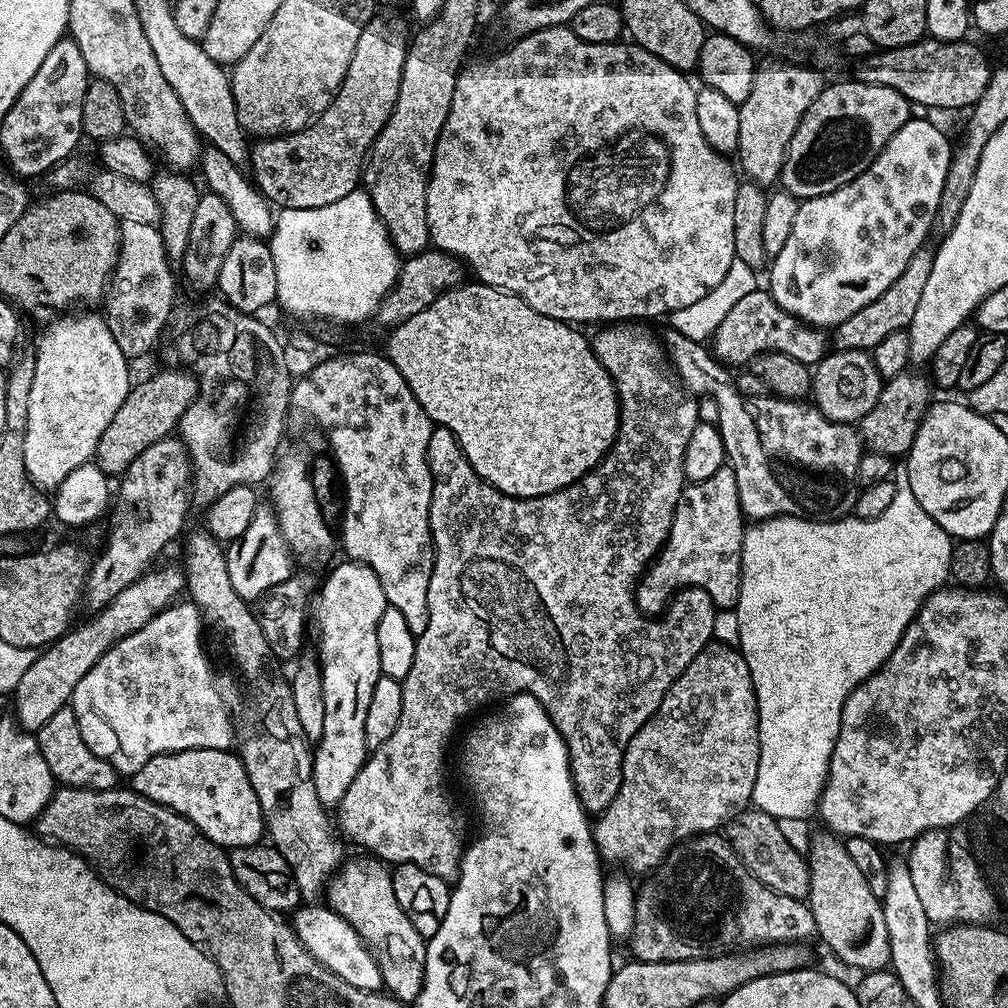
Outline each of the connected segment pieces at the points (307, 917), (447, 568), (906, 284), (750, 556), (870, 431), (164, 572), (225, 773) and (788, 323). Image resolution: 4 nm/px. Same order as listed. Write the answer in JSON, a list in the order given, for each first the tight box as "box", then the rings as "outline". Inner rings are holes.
[{"box":[294,906,384,992],"outline":[[[327,906],[312,908],[300,916],[300,921],[294,924],[294,931],[304,943],[305,950],[310,953],[326,970],[333,972],[342,980],[358,990],[380,992],[384,988],[384,979],[376,957],[350,926],[337,912]]]},{"box":[334,326,718,882],"outline":[[[608,326],[603,329],[605,332],[600,332],[596,336],[595,343],[604,344],[604,349],[601,347],[598,352],[600,361],[615,382],[616,392],[620,396],[620,429],[616,440],[612,443],[612,450],[604,455],[604,459],[591,472],[586,473],[582,479],[574,481],[570,486],[554,494],[525,500],[502,494],[494,486],[487,484],[470,466],[466,454],[462,454],[450,430],[439,426],[432,429],[428,447],[428,465],[432,471],[430,530],[434,555],[428,591],[426,630],[422,630],[422,634],[416,637],[414,666],[410,666],[410,674],[406,674],[406,678],[402,681],[402,718],[398,718],[398,727],[394,729],[394,734],[390,734],[390,738],[386,738],[386,742],[375,748],[364,761],[334,812],[334,820],[339,831],[345,837],[348,835],[356,843],[369,848],[373,852],[371,855],[385,865],[413,864],[443,880],[452,882],[457,879],[466,839],[464,840],[464,820],[460,817],[459,810],[452,805],[452,796],[444,785],[444,751],[448,748],[448,735],[459,726],[460,720],[466,719],[471,714],[472,707],[480,708],[483,704],[492,703],[495,705],[509,696],[517,696],[520,692],[529,692],[531,696],[538,698],[538,702],[547,710],[548,717],[554,722],[554,726],[562,734],[568,747],[572,781],[576,793],[580,795],[580,805],[589,814],[599,814],[605,812],[610,802],[614,802],[614,794],[618,794],[622,782],[624,751],[626,746],[630,746],[630,738],[634,738],[634,734],[638,734],[640,727],[658,710],[662,698],[682,674],[682,670],[686,670],[686,666],[694,662],[694,658],[707,644],[713,643],[712,631],[716,628],[718,609],[710,594],[706,594],[706,590],[701,588],[679,589],[672,597],[668,619],[664,620],[664,623],[646,624],[640,616],[637,616],[641,605],[636,601],[632,591],[636,588],[636,579],[643,572],[645,575],[646,569],[657,559],[658,553],[668,540],[668,531],[672,528],[678,498],[686,487],[684,479],[686,442],[690,442],[690,434],[694,434],[694,426],[699,421],[699,406],[697,397],[693,396],[670,371],[665,360],[666,349],[663,343],[657,337],[655,340],[644,328],[630,327],[634,326]],[[579,606],[586,606],[586,616],[576,610]]]},{"box":[834,246,935,352],"outline":[[[926,246],[916,251],[914,258],[907,264],[906,270],[902,274],[898,274],[898,278],[894,278],[894,282],[890,286],[890,290],[886,290],[886,294],[878,294],[878,298],[874,298],[874,302],[870,302],[870,306],[862,306],[862,310],[858,310],[858,314],[850,314],[850,318],[846,318],[846,322],[836,325],[834,329],[835,347],[840,350],[857,348],[867,352],[876,348],[878,342],[882,342],[882,338],[906,330],[914,318],[915,311],[918,310],[923,287],[926,286],[930,270],[933,269],[934,256],[935,253]]]},{"box":[734,470,954,820],"outline":[[[900,470],[894,476],[896,493],[894,502],[878,518],[862,520],[855,514],[849,514],[843,520],[806,520],[803,516],[772,516],[768,520],[753,523],[744,533],[742,546],[742,590],[734,609],[736,615],[736,636],[740,652],[750,666],[750,678],[754,682],[754,694],[758,702],[760,715],[760,757],[758,758],[758,778],[754,782],[751,807],[764,812],[775,820],[804,820],[817,811],[820,795],[824,793],[824,783],[828,780],[828,767],[836,739],[840,733],[840,715],[846,698],[866,678],[880,671],[881,666],[890,658],[894,646],[902,638],[906,626],[918,614],[918,610],[939,588],[945,587],[949,579],[950,558],[954,547],[953,537],[949,536],[926,510],[914,498],[910,490],[910,478],[907,471]]]},{"box":[858,370,934,458],"outline":[[[916,370],[899,372],[893,380],[887,381],[878,394],[878,402],[874,402],[874,410],[870,410],[870,414],[866,414],[858,422],[858,431],[865,449],[904,458],[914,446],[914,438],[918,434],[920,423],[933,403],[934,388],[927,375],[919,376],[912,371]]]},{"box":[14,564,186,734],"outline":[[[168,564],[165,568],[161,566],[153,567],[151,570],[139,576],[122,594],[118,594],[107,604],[102,611],[89,615],[85,624],[77,623],[69,627],[68,631],[55,640],[53,644],[47,645],[34,658],[34,662],[18,678],[18,686],[14,693],[16,699],[16,713],[14,719],[17,724],[26,732],[33,734],[39,732],[46,722],[50,722],[50,717],[58,714],[58,710],[69,707],[74,686],[90,674],[90,670],[122,638],[142,630],[146,622],[150,622],[155,616],[164,611],[177,599],[179,592],[183,593],[186,588],[183,567]]]},{"box":[130,748,265,850],"outline":[[[195,748],[181,752],[163,752],[150,758],[150,762],[142,766],[142,770],[130,777],[130,787],[133,792],[182,814],[205,838],[225,850],[258,844],[265,839],[264,815],[260,809],[258,794],[254,794],[254,786],[250,784],[244,763],[235,751]]]},{"box":[714,290,830,366],"outline":[[[757,290],[748,294],[746,298],[739,299],[730,314],[722,319],[714,335],[714,356],[725,366],[748,366],[755,356],[761,356],[763,352],[777,352],[790,354],[790,358],[798,358],[798,362],[815,366],[830,351],[829,337],[827,340],[824,336],[827,335],[821,329],[813,328],[794,314],[782,310],[782,306],[778,306],[771,292]]]}]

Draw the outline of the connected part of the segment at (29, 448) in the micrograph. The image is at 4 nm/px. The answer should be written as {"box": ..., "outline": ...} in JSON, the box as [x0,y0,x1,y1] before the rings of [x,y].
{"box":[24,310,128,490],"outline":[[[92,310],[85,312],[88,312],[85,316],[64,314],[53,319],[45,327],[49,328],[34,353],[34,383],[30,386],[30,410],[26,414],[24,457],[28,476],[41,490],[56,489],[70,470],[78,470],[78,466],[95,457],[98,440],[105,433],[106,426],[110,426],[114,414],[118,414],[118,406],[122,406],[128,397],[128,357],[118,350],[118,342],[114,342],[114,334],[110,334],[107,319],[100,314],[95,316]]]}

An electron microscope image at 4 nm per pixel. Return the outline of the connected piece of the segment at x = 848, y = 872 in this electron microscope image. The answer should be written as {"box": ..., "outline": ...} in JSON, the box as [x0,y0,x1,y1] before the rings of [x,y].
{"box":[806,830,892,974],"outline":[[[819,830],[812,836],[812,849],[806,852],[808,861],[808,873],[810,874],[810,886],[806,903],[808,909],[814,914],[816,933],[819,939],[824,939],[824,944],[845,964],[848,968],[857,968],[860,974],[870,972],[883,972],[891,965],[892,954],[888,941],[886,928],[886,914],[881,897],[870,890],[870,882],[862,878],[862,870],[854,863],[854,858],[846,850],[844,840],[834,832]]]}

